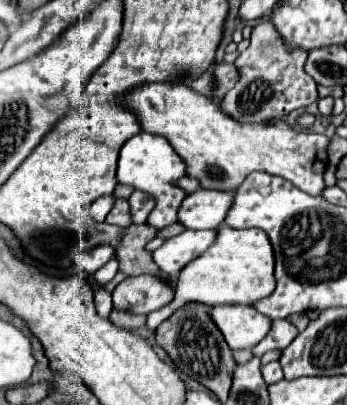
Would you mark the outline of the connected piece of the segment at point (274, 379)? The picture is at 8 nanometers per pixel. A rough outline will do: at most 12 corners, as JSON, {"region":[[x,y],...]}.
{"region":[[280,363],[262,365],[266,383],[278,383],[284,379]]}

